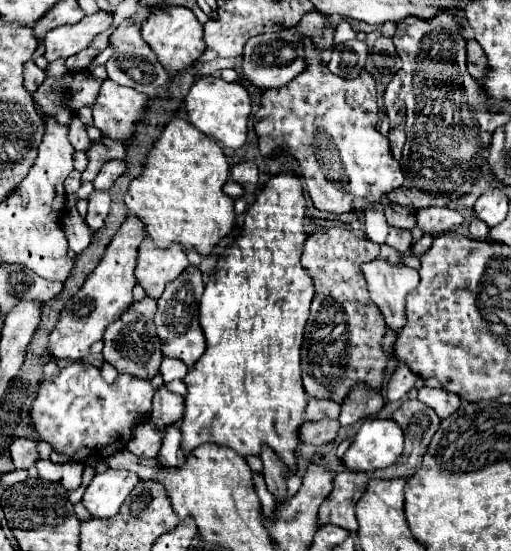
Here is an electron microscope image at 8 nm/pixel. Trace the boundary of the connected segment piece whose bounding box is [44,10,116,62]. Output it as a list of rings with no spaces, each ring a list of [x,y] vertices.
[[[98,10],[92,16],[84,16],[78,24],[72,26],[58,26],[50,30],[44,38],[46,54],[44,58],[48,62],[54,62],[58,58],[68,58],[72,54],[82,52],[84,48],[90,46],[92,36],[106,32],[114,26],[114,12]]]

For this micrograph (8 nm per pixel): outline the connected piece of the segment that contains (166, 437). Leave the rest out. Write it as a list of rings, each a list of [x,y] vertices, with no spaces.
[[[180,422],[166,426],[166,430],[162,434],[162,448],[160,448],[160,454],[158,454],[158,458],[162,460],[164,466],[178,466],[178,464],[184,462],[180,440],[182,440]]]

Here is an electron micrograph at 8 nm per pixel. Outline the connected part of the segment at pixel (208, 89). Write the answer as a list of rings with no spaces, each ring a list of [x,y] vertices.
[[[202,76],[198,78],[184,98],[184,108],[188,114],[188,122],[202,130],[206,136],[214,138],[216,142],[236,150],[246,142],[248,132],[248,116],[250,116],[250,96],[246,88],[238,82],[224,82],[216,76]]]

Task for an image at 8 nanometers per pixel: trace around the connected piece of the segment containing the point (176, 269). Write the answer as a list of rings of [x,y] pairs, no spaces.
[[[146,236],[142,246],[138,248],[138,264],[136,264],[136,280],[144,286],[146,294],[152,298],[160,298],[164,286],[178,278],[178,274],[188,266],[186,254],[182,246],[170,246],[166,250],[158,250],[154,242]]]

